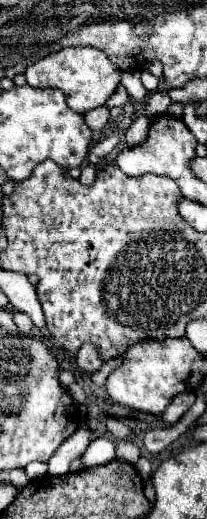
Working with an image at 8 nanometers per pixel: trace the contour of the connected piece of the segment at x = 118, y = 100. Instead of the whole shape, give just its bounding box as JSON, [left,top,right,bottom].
[106,84,128,108]

